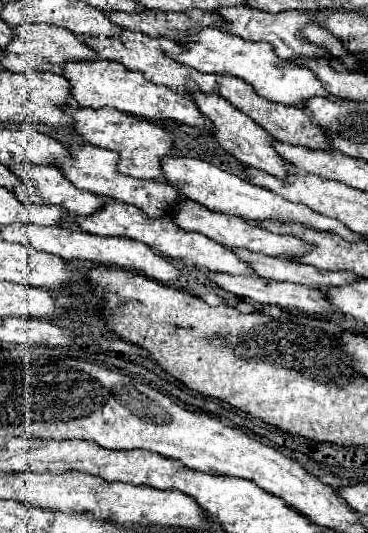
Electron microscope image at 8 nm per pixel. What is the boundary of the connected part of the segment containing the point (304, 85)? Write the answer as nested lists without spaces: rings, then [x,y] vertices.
[[[204,28],[196,36],[192,36],[186,42],[178,42],[182,46],[182,52],[176,54],[174,58],[184,64],[192,66],[194,70],[202,74],[232,74],[248,84],[254,86],[254,90],[272,102],[288,104],[288,106],[302,106],[302,100],[312,98],[312,96],[324,96],[330,100],[340,102],[340,98],[332,98],[332,94],[324,92],[322,84],[316,82],[316,76],[308,68],[300,68],[296,64],[288,64],[280,60],[270,44],[260,44],[260,42],[250,42],[240,36],[222,32],[218,28]]]

